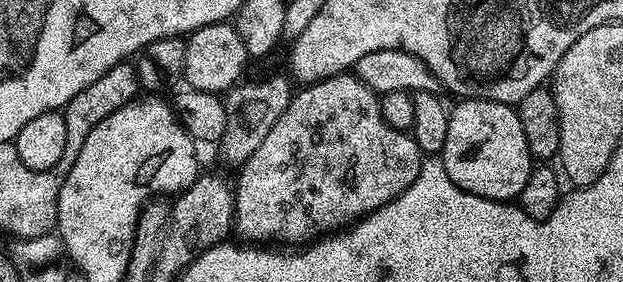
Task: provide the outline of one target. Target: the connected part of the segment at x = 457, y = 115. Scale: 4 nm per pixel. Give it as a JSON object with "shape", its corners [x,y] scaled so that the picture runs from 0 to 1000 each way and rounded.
{"shape":[[[740,351],[721,394],[717,507],[705,546],[711,592],[743,677],[790,713],[822,716],[835,702],[849,624],[859,596],[859,564],[849,546],[839,436],[822,372],[799,358]]]}

